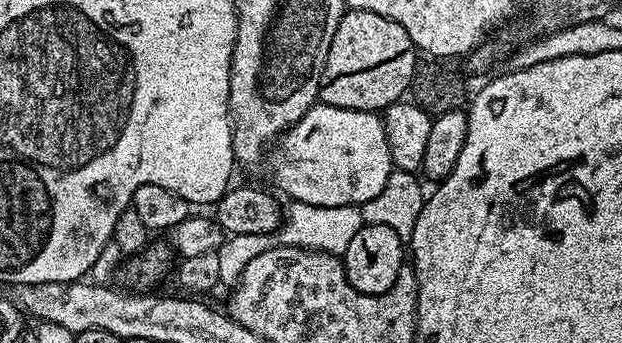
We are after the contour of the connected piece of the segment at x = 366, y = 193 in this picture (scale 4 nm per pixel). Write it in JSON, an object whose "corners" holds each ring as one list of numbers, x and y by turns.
{"corners":[[315,104,301,119,286,130,268,151,269,174,286,194,286,199,335,208,359,206,372,200,383,191,387,178,395,169,391,160,391,148,387,144,387,132,380,113,371,110,348,110,324,104]]}

